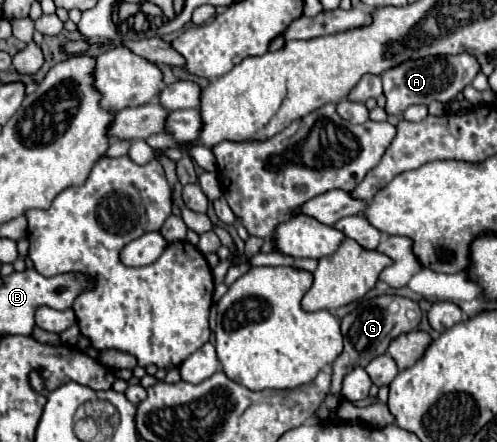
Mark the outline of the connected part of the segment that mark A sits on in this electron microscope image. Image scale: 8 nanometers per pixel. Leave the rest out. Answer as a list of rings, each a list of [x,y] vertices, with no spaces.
[[[470,53],[460,55],[442,55],[442,57],[426,57],[418,61],[406,61],[394,69],[388,69],[382,73],[384,83],[384,95],[386,95],[386,113],[400,115],[410,105],[422,103],[428,105],[430,101],[438,99],[442,103],[452,101],[466,85],[472,83],[472,79],[480,73],[480,63]]]

